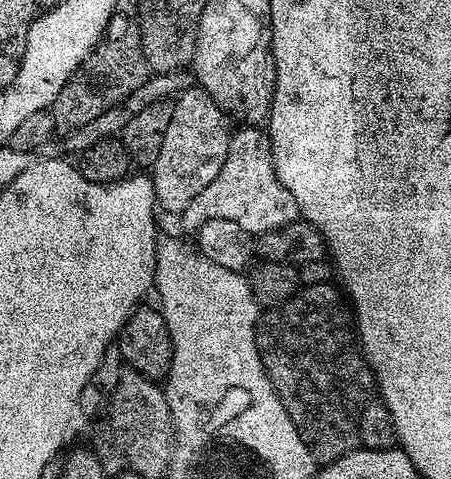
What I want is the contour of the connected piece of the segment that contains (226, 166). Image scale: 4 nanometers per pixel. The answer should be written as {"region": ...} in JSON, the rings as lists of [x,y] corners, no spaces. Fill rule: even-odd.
{"region":[[[244,125],[233,130],[230,149],[218,177],[186,205],[182,212],[184,227],[188,233],[194,233],[203,223],[214,217],[226,217],[226,221],[238,221],[249,236],[259,237],[268,231],[277,231],[286,225],[297,222],[298,212],[290,189],[278,181],[278,173],[272,160],[272,146],[267,130],[256,125]]]}

